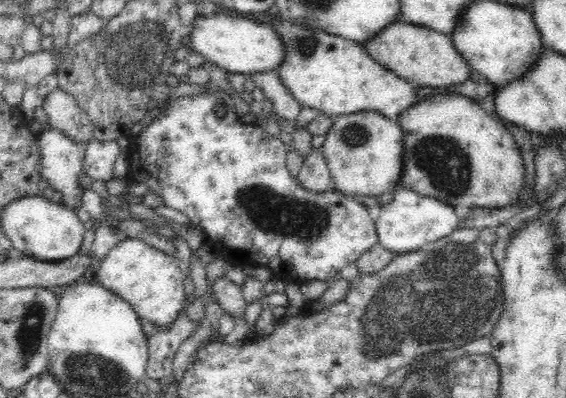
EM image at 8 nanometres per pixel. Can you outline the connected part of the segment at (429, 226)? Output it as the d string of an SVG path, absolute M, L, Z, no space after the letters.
M398 184L393 189L392 199L381 208L381 213L375 216L377 242L392 253L422 249L442 236L451 234L457 224L459 220L453 205L444 204L429 196L422 196L403 184Z

